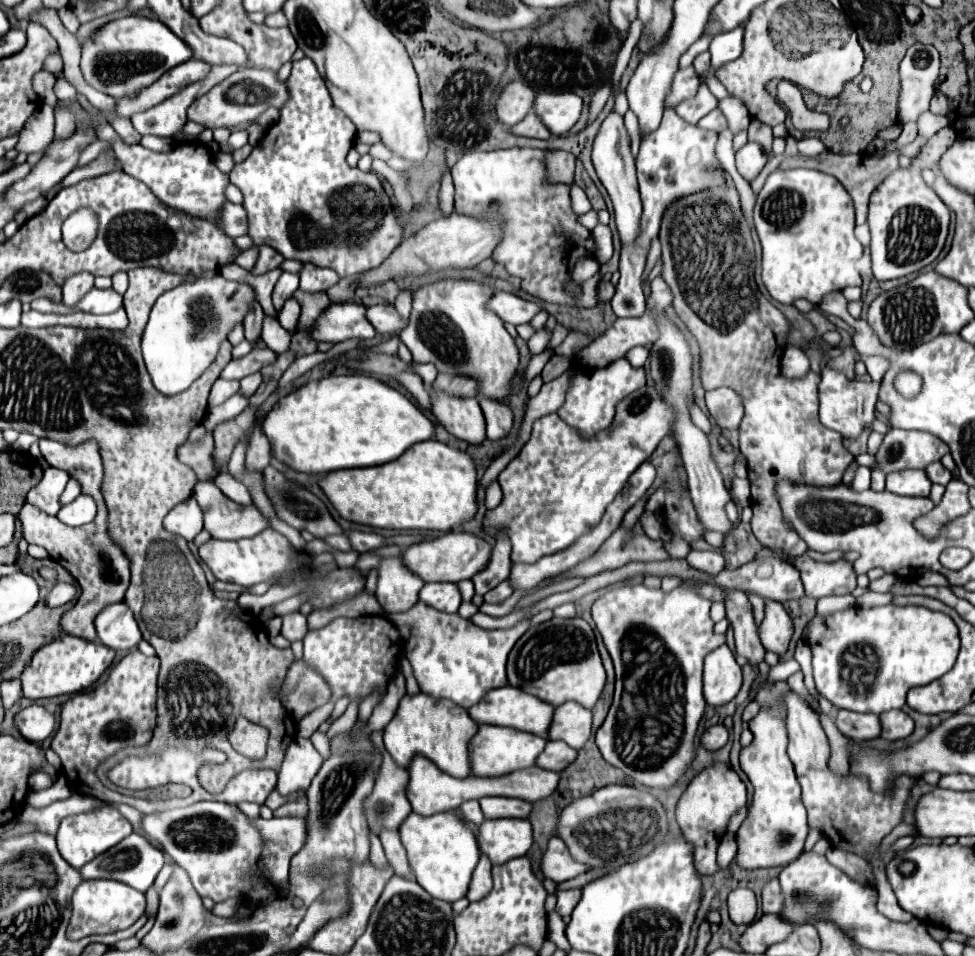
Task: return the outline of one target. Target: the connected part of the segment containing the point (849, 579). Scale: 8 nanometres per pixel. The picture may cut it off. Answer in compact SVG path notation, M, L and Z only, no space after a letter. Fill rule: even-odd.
M804 554L788 562L800 570L806 596L812 596L816 600L832 594L850 594L856 588L856 574L852 570L852 564L846 560L826 564L814 562Z

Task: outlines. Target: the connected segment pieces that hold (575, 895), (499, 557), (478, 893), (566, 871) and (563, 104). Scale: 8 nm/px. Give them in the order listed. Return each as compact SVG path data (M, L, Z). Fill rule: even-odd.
M562 890L562 892L558 892L556 912L560 916L570 916L572 910L576 908L578 900L580 900L580 890Z
M498 530L496 534L496 546L494 546L494 552L492 552L492 560L490 564L478 572L478 576L472 578L474 586L476 586L476 594L484 596L486 592L490 592L492 588L496 588L500 582L504 582L508 578L508 572L510 572L510 540L506 536L504 530Z
M486 854L480 856L480 862L474 870L474 876L472 876L472 884L470 884L470 890L466 894L466 898L470 902L476 902L480 898L484 898L488 894L488 890L492 888L492 878L490 878L490 868L492 868L492 862L488 860Z
M556 836L548 842L548 850L542 856L542 872L546 878L550 878L554 882L564 882L564 880L576 878L588 870L592 870L592 868L572 860L572 854L568 852L568 846L564 844L564 840L560 840Z
M572 92L538 94L534 112L542 118L542 122L550 128L554 136L562 136L580 120L582 100Z

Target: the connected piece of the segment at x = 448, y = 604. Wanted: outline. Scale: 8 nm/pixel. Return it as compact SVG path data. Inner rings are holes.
M452 582L424 584L424 588L420 590L420 600L446 614L456 614L458 606L462 602L458 584L452 584Z

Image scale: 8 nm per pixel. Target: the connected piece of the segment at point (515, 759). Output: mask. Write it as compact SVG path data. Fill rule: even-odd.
M480 726L478 734L470 742L472 770L476 776L496 778L496 776L504 776L516 770L532 768L536 766L536 758L540 756L544 746L546 746L546 740L536 734L520 732L514 728L502 728L502 726Z

